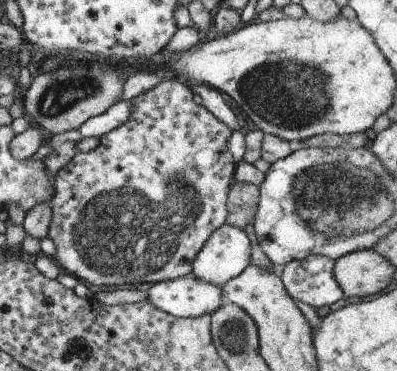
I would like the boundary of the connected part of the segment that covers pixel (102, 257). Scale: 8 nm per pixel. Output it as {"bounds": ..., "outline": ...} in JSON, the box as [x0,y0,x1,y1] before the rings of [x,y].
{"bounds":[48,77,237,286],"outline":[[[177,77],[165,78],[158,86],[132,99],[132,114],[130,118],[116,130],[104,134],[99,138],[100,144],[90,152],[78,153],[65,167],[62,167],[54,179],[54,198],[52,199],[52,220],[48,231],[48,238],[56,245],[56,255],[61,270],[68,270],[69,274],[88,284],[98,286],[134,286],[134,284],[152,284],[174,280],[187,276],[192,271],[192,264],[198,252],[204,247],[208,238],[218,228],[221,228],[227,218],[227,197],[233,184],[237,163],[228,150],[228,141],[234,130],[217,120],[210,106],[196,104],[194,92],[189,84]]]}

